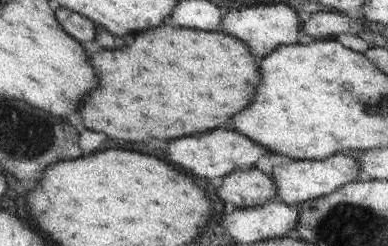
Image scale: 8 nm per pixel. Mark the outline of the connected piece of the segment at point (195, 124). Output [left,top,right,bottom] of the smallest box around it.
[80,25,260,141]

